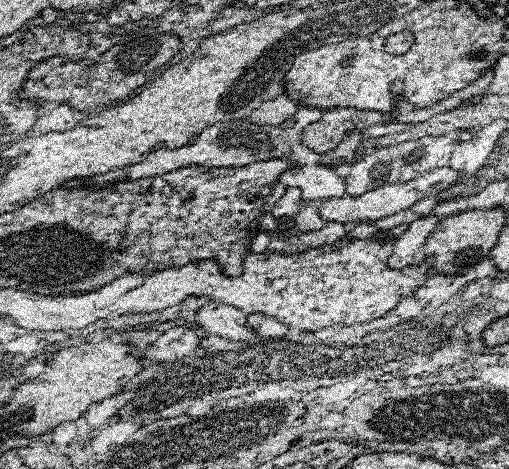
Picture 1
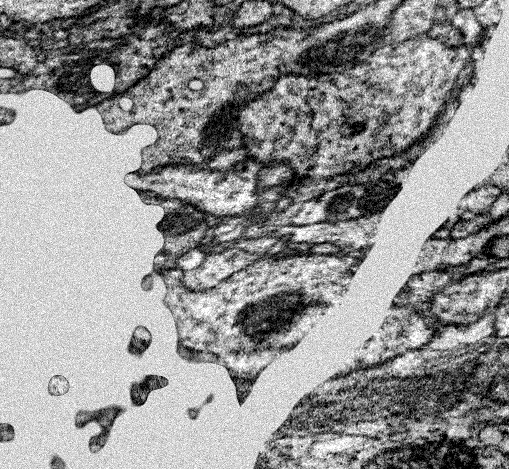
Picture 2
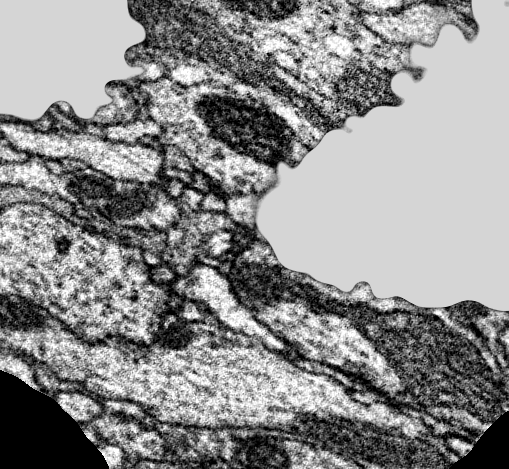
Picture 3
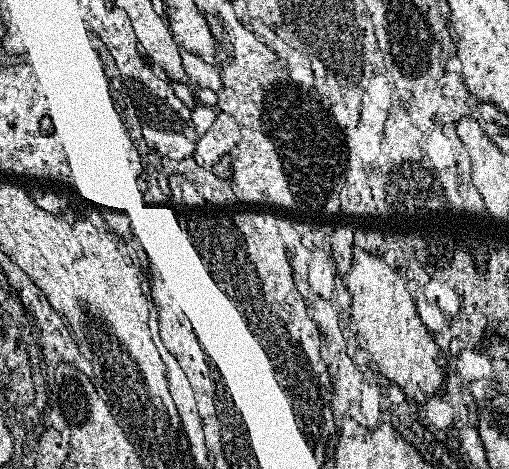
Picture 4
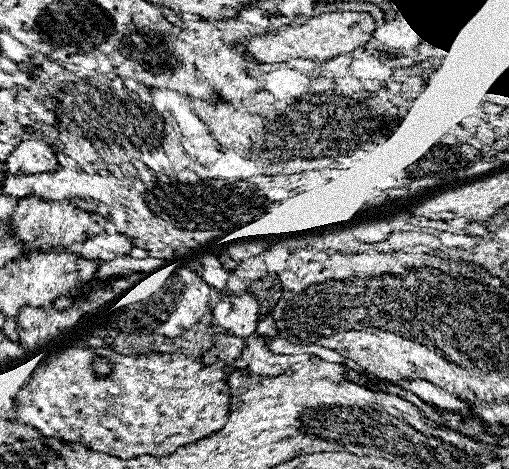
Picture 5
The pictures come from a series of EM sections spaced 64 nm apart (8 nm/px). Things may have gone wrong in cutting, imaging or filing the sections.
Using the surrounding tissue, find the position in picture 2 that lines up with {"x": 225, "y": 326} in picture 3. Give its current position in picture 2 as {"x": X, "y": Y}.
{"x": 179, "y": 171}

